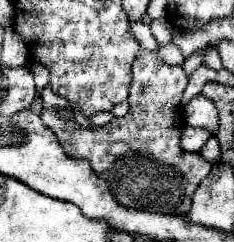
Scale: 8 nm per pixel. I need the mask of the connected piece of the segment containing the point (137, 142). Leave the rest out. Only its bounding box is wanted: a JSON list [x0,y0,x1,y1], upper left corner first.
[42,51,212,215]

